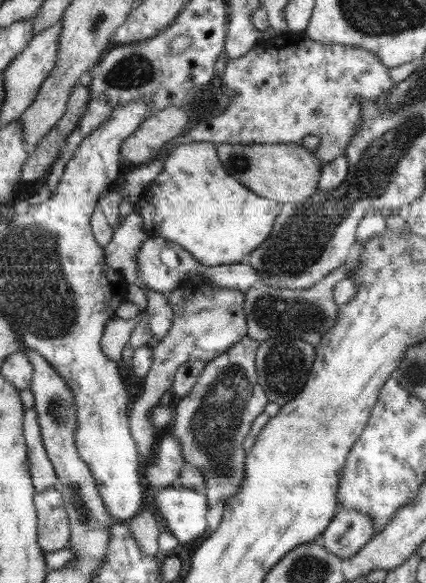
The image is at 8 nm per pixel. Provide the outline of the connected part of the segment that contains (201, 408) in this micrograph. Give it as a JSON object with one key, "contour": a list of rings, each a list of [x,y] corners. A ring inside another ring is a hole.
{"contour":[[[247,335],[213,361],[206,362],[191,392],[174,405],[176,415],[172,432],[181,442],[186,463],[203,474],[210,508],[219,500],[226,503],[239,492],[245,478],[247,454],[243,442],[253,421],[269,402],[257,381],[256,351],[259,344],[256,337]]]}

